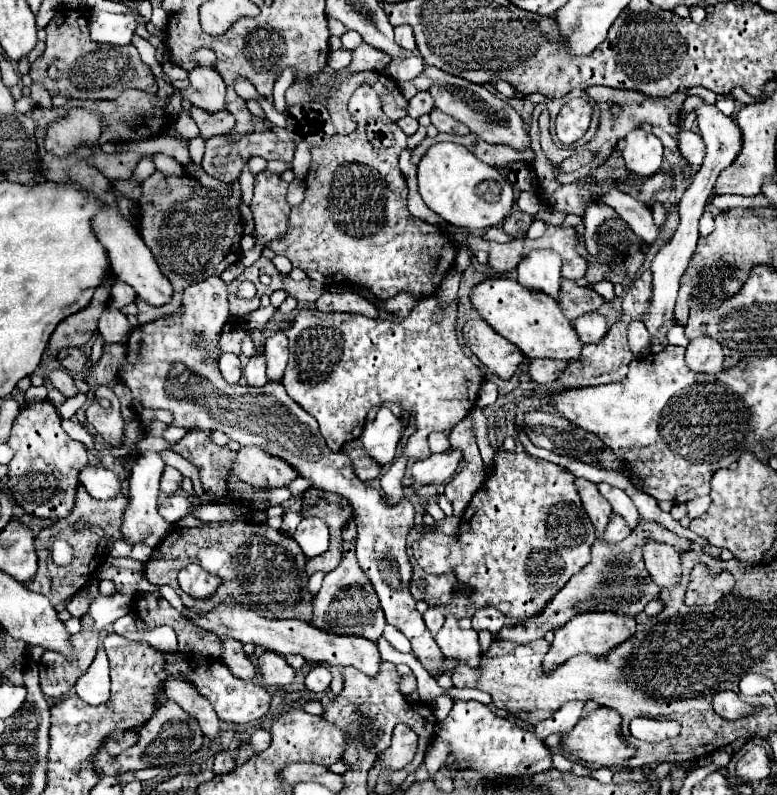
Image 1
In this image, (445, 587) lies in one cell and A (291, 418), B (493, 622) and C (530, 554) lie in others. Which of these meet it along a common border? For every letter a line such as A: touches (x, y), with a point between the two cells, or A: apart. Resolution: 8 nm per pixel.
A: touches (410, 582)
B: apart
C: touches (438, 574)

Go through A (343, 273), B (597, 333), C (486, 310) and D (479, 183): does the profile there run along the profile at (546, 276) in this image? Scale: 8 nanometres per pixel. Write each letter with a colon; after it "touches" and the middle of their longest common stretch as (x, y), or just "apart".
A: apart
B: apart
C: touches (535, 288)
D: apart

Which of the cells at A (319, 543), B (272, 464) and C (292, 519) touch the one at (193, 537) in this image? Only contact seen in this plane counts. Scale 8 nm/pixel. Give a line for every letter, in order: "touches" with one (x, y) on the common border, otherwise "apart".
A: touches (300, 547)
B: apart
C: touches (285, 533)

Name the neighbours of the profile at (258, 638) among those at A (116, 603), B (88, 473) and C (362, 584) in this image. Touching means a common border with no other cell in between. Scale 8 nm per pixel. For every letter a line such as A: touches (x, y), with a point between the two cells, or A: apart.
A: apart
B: apart
C: touches (342, 634)

